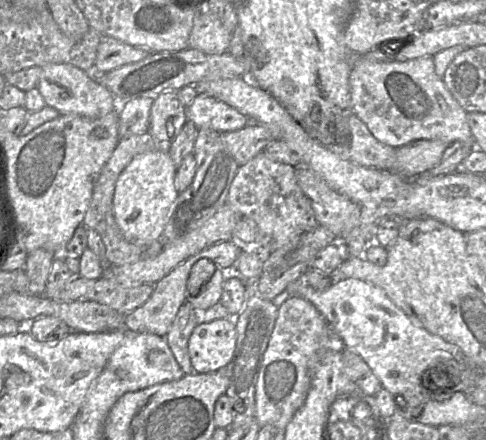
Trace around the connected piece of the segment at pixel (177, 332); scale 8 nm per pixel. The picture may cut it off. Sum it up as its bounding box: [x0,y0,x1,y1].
[165,302,197,375]

